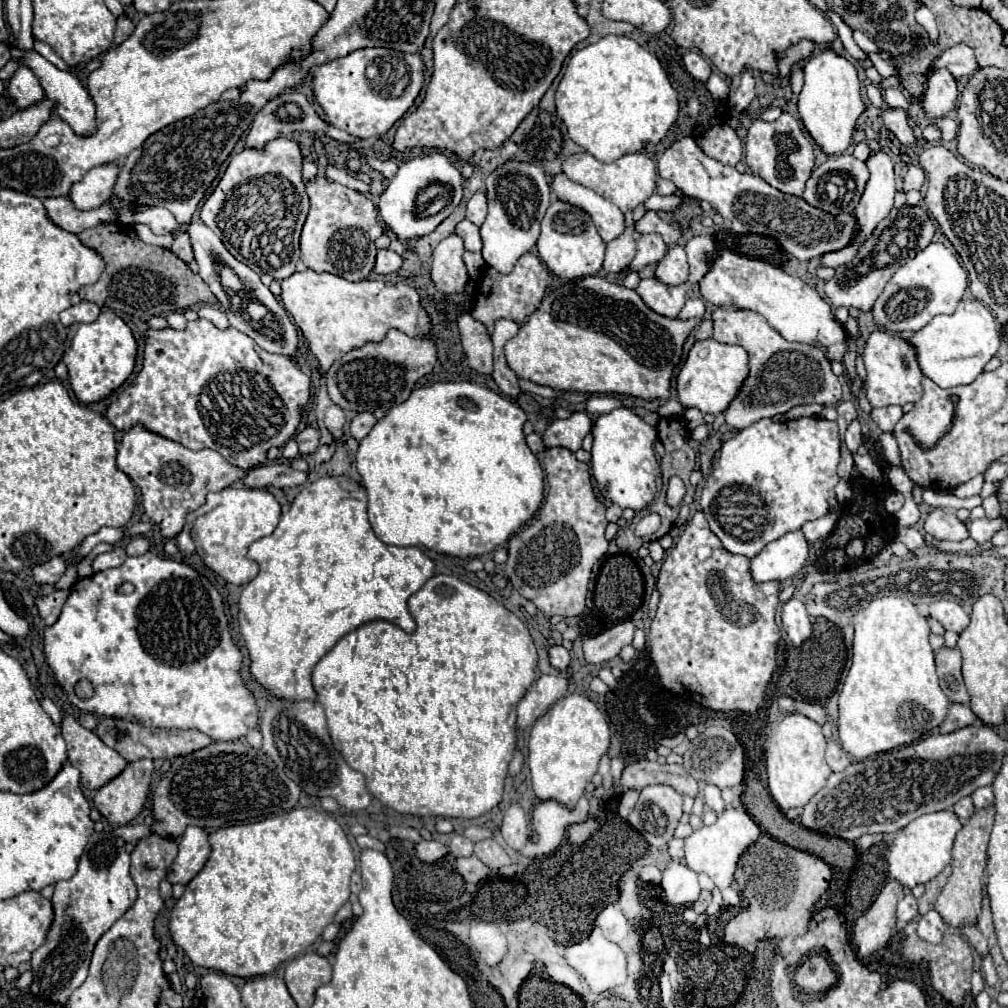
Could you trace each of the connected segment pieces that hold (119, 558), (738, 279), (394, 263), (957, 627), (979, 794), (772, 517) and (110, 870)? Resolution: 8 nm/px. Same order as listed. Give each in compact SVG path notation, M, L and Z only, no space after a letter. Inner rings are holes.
M115 546L113 552L107 552L107 554L99 554L95 560L93 560L93 572L103 572L103 570L109 570L109 568L117 568L125 562L127 554L121 546Z
M721 252L711 270L699 282L701 296L715 306L747 308L767 318L767 322L791 342L805 342L817 346L833 362L841 362L849 350L847 332L841 322L835 320L831 306L797 276L789 276L781 268L775 268L763 260L739 256L733 252Z
M379 250L377 252L377 262L373 266L373 272L377 274L391 274L401 268L401 256L395 254L393 250Z
M933 602L929 606L929 614L937 618L945 630L951 630L957 634L963 632L969 624L967 612L957 602Z
M983 786L983 788L975 790L971 794L971 798L973 798L973 804L975 804L977 810L985 808L985 806L991 806L993 804L993 790L991 790L991 786Z
M763 418L749 428L743 428L737 436L723 444L719 460L713 464L703 494L701 510L709 520L710 530L721 540L731 554L743 554L755 558L769 542L781 538L787 532L799 530L805 522L821 518L829 510L829 500L835 496L839 464L839 430L835 422L825 418L797 418L785 422L773 422ZM743 484L755 490L765 506L769 506L765 520L753 528L735 528L735 536L723 529L723 518L711 512L711 502L725 486Z
M109 832L93 834L79 860L79 870L73 878L57 882L51 898L55 918L47 942L33 952L33 984L31 992L51 1002L67 1004L71 992L87 978L91 952L103 932L107 932L135 902L137 888L129 874L131 858L125 850L125 840L109 836Z

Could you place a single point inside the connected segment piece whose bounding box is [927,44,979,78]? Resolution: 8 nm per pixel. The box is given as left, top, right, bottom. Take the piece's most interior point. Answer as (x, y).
(960, 61)

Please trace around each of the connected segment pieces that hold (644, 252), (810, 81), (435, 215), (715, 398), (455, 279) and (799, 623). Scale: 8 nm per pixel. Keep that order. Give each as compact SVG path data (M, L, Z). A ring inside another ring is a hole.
M643 234L637 240L637 254L633 262L629 264L629 270L643 270L647 266L655 266L659 260L663 260L667 254L667 244L659 234Z
M825 50L819 56L811 56L803 72L805 86L799 94L799 116L823 154L843 154L851 146L851 134L855 130L857 118L865 110L857 70L847 58L837 56L833 50Z
M431 152L425 156L415 156L399 166L395 178L381 194L377 210L381 222L399 240L413 240L431 234L457 208L461 196L463 178L459 170L451 164L449 156L443 156L441 152Z
M715 338L695 342L677 376L677 392L683 408L699 408L701 412L721 414L735 400L739 388L749 376L749 354L743 346L723 344Z
M457 234L447 236L433 252L431 262L431 280L445 294L459 294L469 280L465 262L463 262L463 240Z
M797 598L785 602L781 612L783 628L795 646L801 646L811 636L811 620L805 610L805 604Z

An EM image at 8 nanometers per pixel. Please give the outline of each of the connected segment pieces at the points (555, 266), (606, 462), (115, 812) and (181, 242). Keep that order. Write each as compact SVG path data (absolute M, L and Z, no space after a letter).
M555 200L541 222L541 236L537 240L537 254L547 270L559 278L575 280L583 276L593 276L601 270L605 256L605 242L601 240L591 216L577 206Z
M617 408L609 414L601 414L593 424L593 448L591 448L591 474L595 486L603 498L613 504L631 508L635 512L647 508L657 490L659 462L655 458L653 442L657 440L657 430L643 422L627 408Z
M153 760L131 762L117 778L97 790L93 802L115 826L125 826L137 818L145 806L153 774Z
M187 232L175 238L171 250L173 250L181 260L185 260L185 262L191 262L191 260L193 260L193 248L191 248L191 240L189 240L189 234L187 234Z

